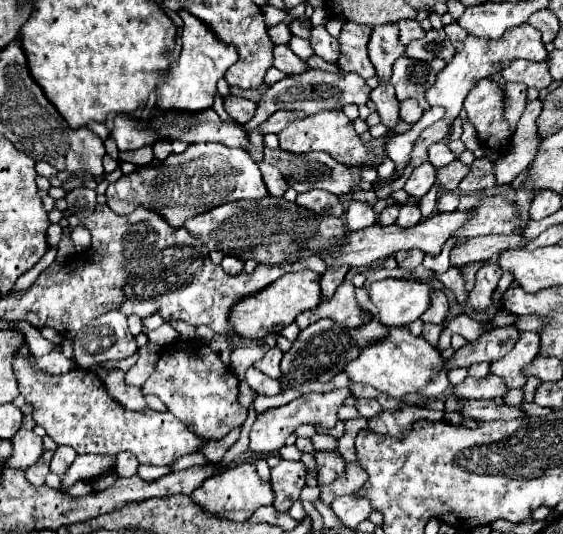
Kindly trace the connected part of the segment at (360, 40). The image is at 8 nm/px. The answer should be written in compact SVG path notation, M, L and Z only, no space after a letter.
M346 21L342 27L342 33L338 37L340 41L340 59L338 65L342 71L352 71L360 75L362 79L374 77L376 69L368 59L368 39L370 39L370 27L358 25L352 21Z

